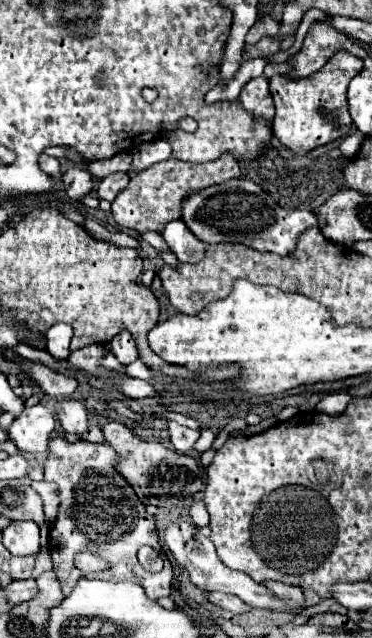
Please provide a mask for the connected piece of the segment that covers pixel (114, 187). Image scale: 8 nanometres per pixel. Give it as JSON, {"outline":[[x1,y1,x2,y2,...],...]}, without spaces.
{"outline":[[113,173,113,175,107,175,105,179,101,179,99,183,99,199,107,199,109,202,113,202,119,195,119,191,123,191,123,187,127,187,129,183,129,177,125,173]]}

